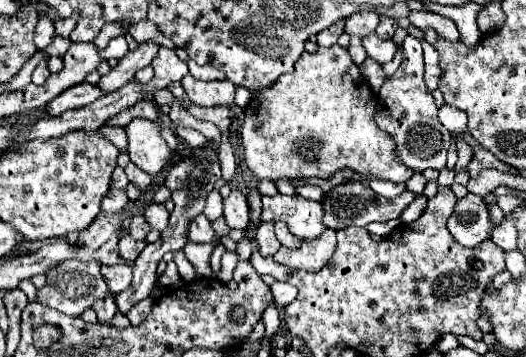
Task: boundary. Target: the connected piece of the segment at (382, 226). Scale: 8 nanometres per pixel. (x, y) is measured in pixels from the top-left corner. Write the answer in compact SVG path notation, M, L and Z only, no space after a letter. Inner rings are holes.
M391 220L391 222L373 222L373 224L369 224L367 228L369 228L369 232L371 234L379 234L379 236L389 236L391 234L391 230L395 228L395 226L399 226L401 224L401 220Z

